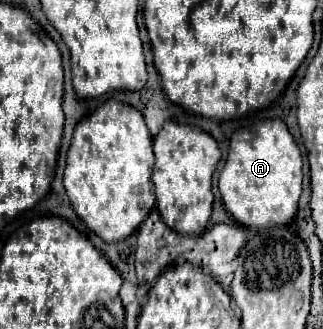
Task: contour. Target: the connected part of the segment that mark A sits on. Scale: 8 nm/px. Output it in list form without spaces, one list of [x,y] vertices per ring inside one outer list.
[[[279,118],[263,120],[251,130],[237,130],[231,136],[229,158],[217,184],[225,210],[245,228],[261,230],[289,224],[297,214],[301,196],[301,166],[301,152]]]

